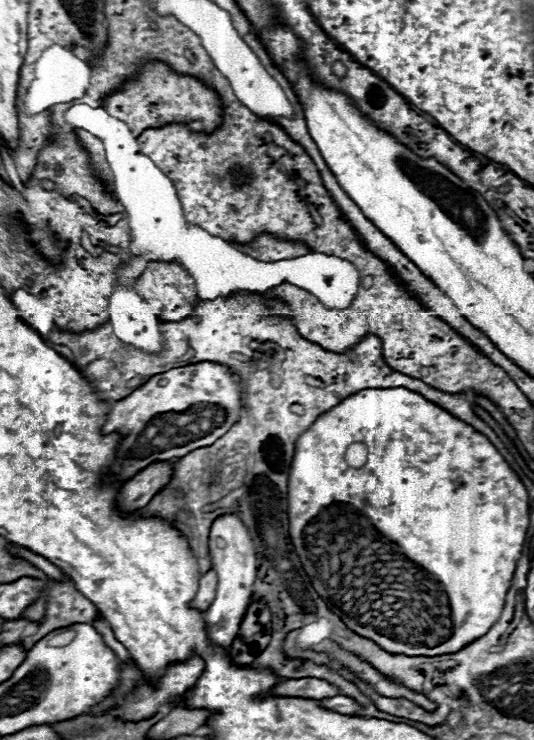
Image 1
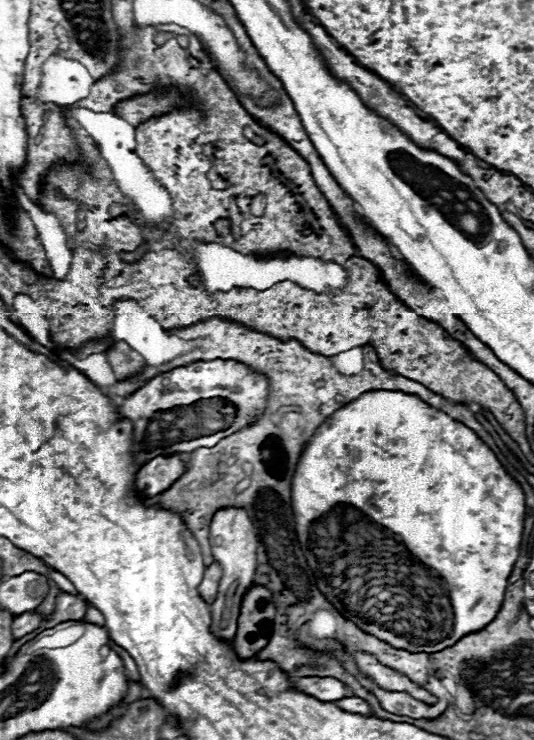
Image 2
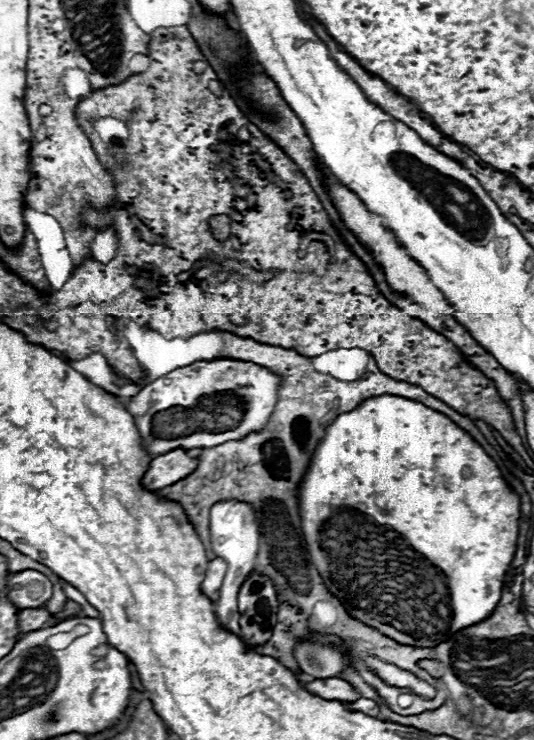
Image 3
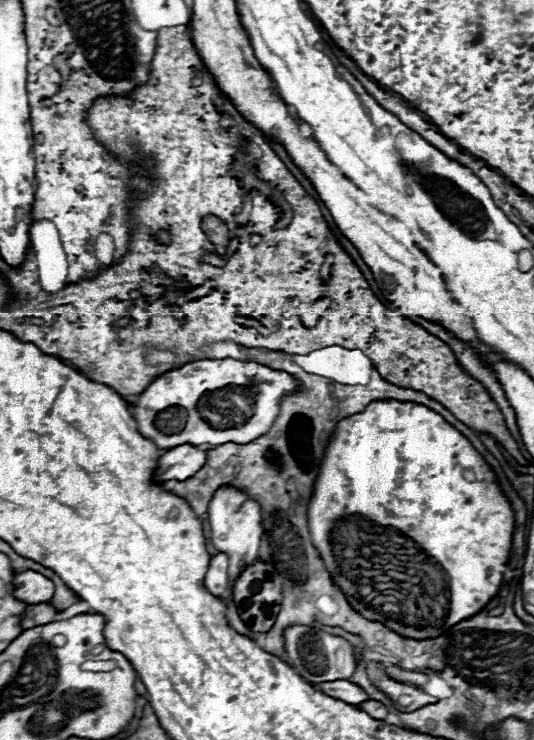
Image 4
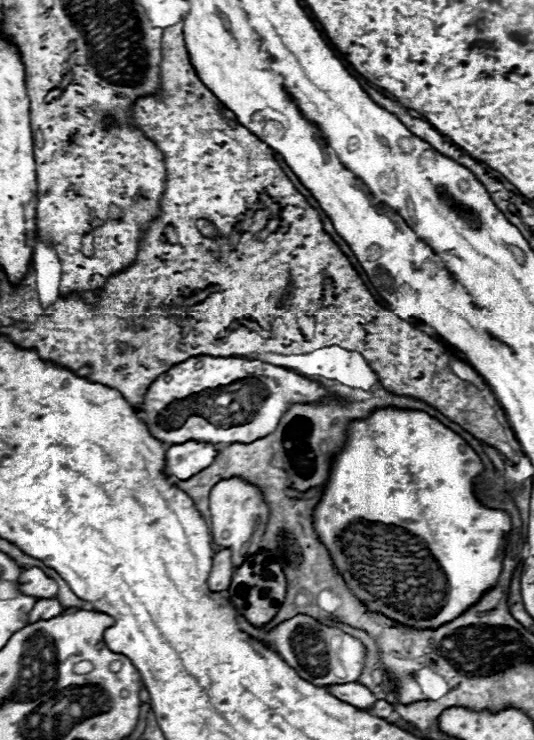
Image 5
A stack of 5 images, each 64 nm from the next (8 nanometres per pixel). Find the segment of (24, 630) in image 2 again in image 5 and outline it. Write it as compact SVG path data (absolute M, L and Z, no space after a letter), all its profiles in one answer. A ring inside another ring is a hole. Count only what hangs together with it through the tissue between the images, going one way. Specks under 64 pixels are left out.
M50 598L50 600L38 600L32 606L32 612L28 612L28 624L36 622L36 620L50 620L52 616L60 616L64 612L64 608L60 606L58 600Z

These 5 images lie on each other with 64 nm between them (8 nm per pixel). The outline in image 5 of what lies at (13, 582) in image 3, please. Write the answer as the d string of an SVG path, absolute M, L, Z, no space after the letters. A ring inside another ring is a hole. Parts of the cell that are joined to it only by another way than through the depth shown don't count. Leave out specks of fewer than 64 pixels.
M28 568L20 574L20 592L26 596L34 596L36 600L40 598L52 598L58 592L58 586L52 578L48 578L40 568Z

